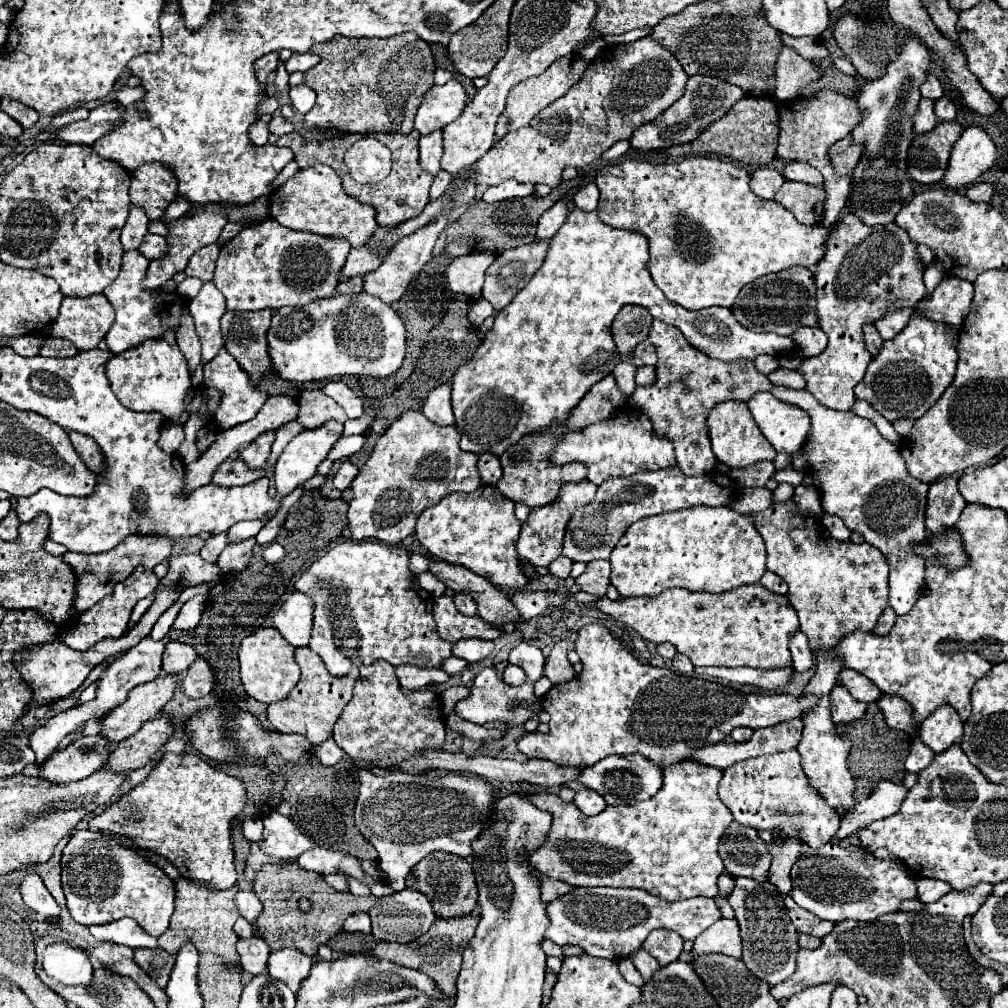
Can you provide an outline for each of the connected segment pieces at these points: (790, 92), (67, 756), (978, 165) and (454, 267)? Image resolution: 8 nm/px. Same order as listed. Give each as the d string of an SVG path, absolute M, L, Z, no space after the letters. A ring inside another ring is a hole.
M783 47L775 65L775 77L775 99L791 101L797 97L799 87L819 79L819 69L809 59L803 59L799 53L795 53L795 49Z
M99 733L79 737L67 749L57 751L51 759L47 759L47 763L41 767L39 777L53 783L85 779L107 763L111 747L113 745Z
M967 127L951 149L949 167L939 185L945 191L963 191L975 183L981 173L993 167L995 161L997 149L989 135L981 127Z
M469 253L463 257L455 257L447 267L447 281L453 293L463 293L467 297L479 299L483 277L487 267L493 263L491 253Z

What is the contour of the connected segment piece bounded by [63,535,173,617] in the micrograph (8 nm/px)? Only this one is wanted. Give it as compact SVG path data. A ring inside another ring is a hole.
M129 535L123 543L119 543L111 551L99 553L99 555L79 555L79 553L67 551L63 555L63 561L67 565L71 565L71 569L75 573L75 599L73 599L71 617L81 615L91 605L95 605L99 599L109 595L113 591L113 587L117 583L121 583L123 579L127 579L139 565L143 565L145 569L153 569L155 565L163 563L171 555L171 551L173 551L173 543L167 543L167 539L155 539L155 537L147 537L147 535L145 537Z

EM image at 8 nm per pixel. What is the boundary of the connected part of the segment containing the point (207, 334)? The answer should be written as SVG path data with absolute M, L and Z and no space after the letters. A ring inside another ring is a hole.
M213 281L203 283L197 297L193 297L189 301L189 313L195 321L195 329L201 339L201 345L203 345L203 349L201 349L201 355L203 355L201 365L203 365L203 363L211 361L217 355L217 351L223 347L219 319L225 313L225 299L217 291Z

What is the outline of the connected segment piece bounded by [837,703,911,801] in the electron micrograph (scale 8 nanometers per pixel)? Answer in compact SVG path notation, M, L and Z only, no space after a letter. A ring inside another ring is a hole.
M869 703L867 711L861 719L837 725L837 733L851 739L851 753L849 753L847 765L849 765L849 771L853 773L853 777L857 779L855 781L857 783L855 785L855 799L857 801L867 799L879 781L893 781L893 783L903 781L903 777L907 773L903 763L905 763L907 751L911 747L911 737L903 731L891 729L885 723L885 717L883 717L877 703Z

